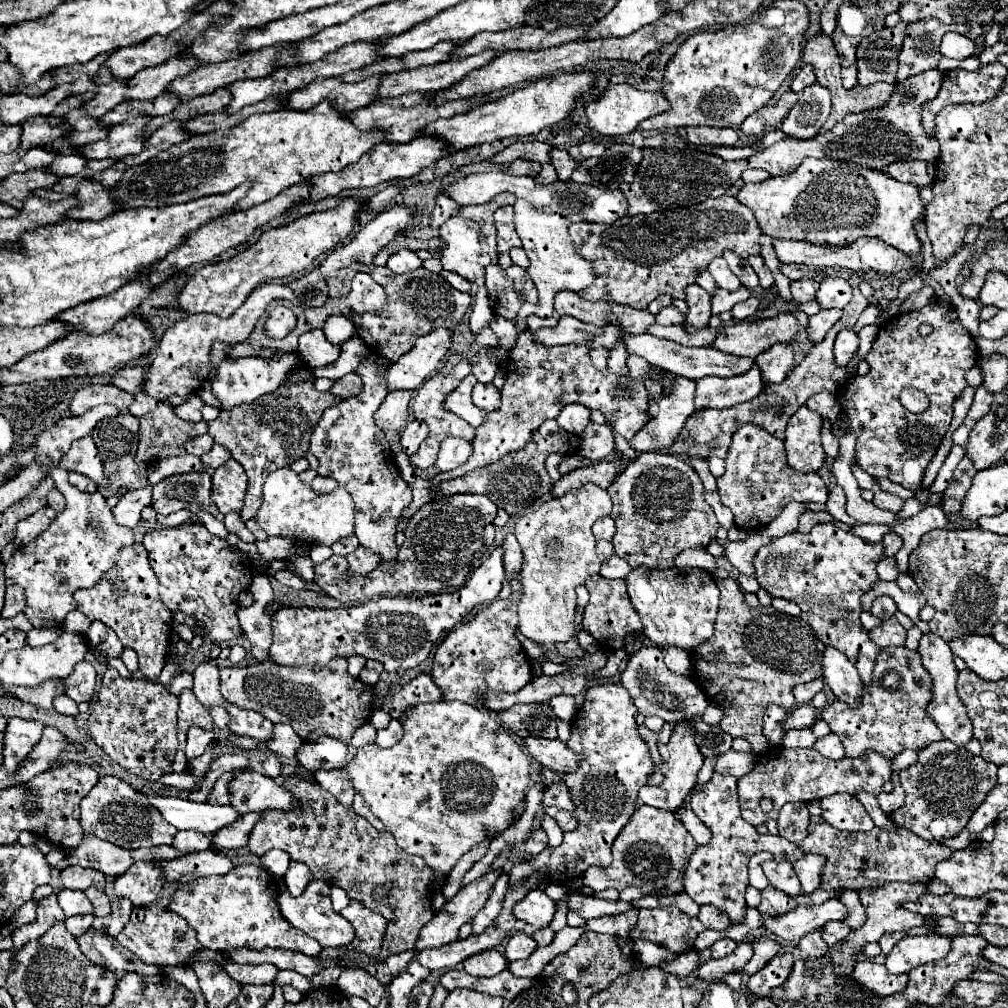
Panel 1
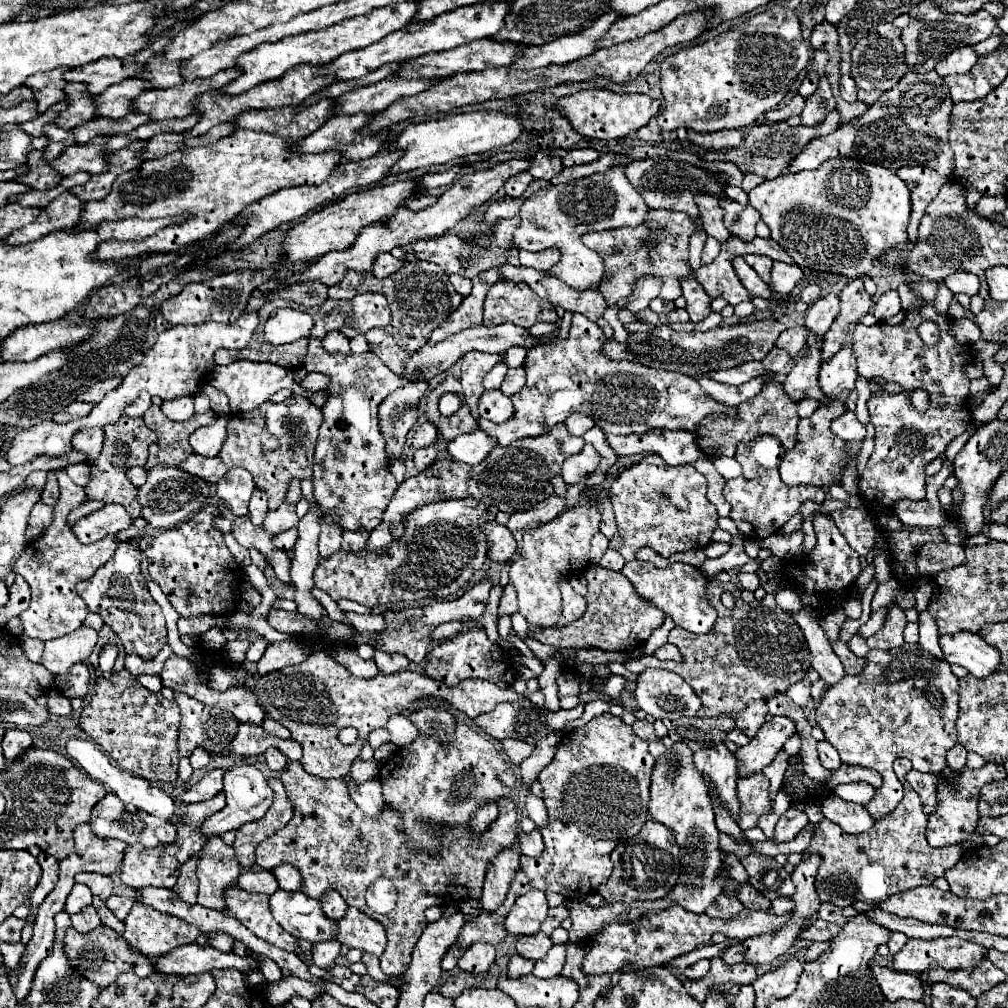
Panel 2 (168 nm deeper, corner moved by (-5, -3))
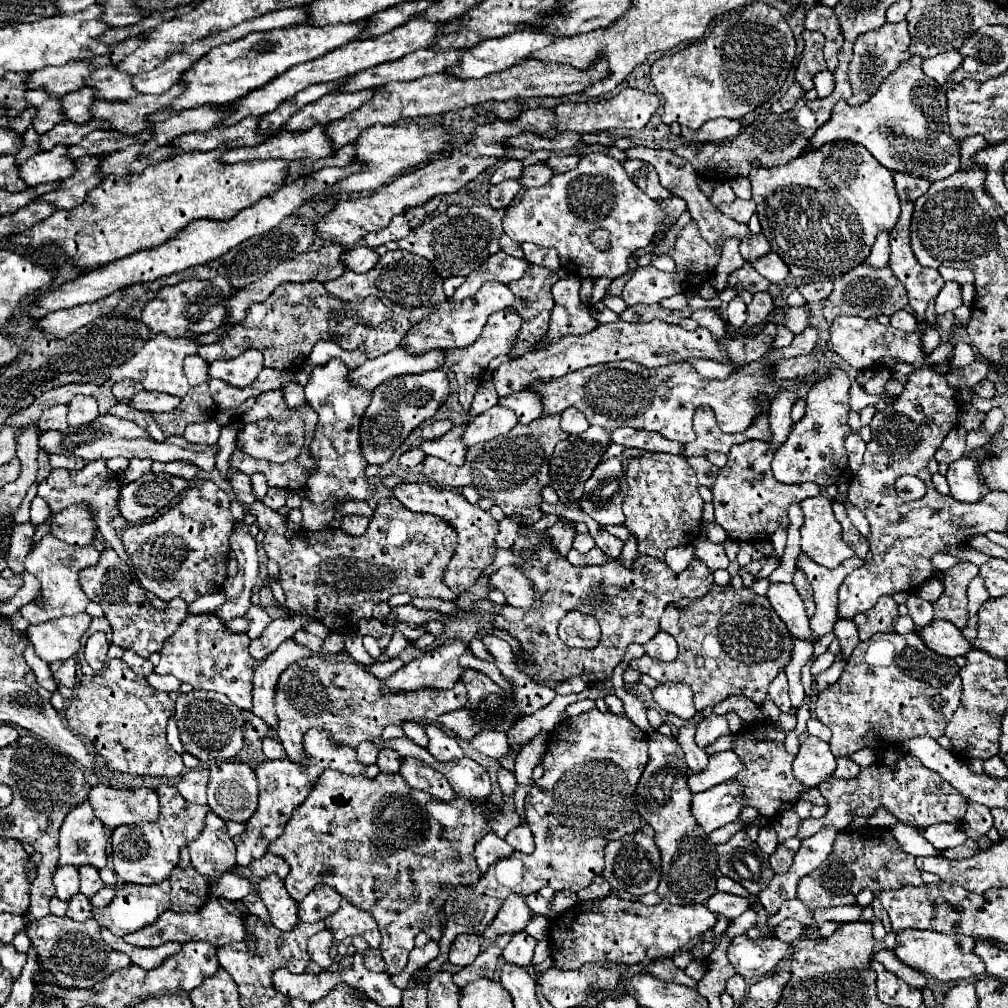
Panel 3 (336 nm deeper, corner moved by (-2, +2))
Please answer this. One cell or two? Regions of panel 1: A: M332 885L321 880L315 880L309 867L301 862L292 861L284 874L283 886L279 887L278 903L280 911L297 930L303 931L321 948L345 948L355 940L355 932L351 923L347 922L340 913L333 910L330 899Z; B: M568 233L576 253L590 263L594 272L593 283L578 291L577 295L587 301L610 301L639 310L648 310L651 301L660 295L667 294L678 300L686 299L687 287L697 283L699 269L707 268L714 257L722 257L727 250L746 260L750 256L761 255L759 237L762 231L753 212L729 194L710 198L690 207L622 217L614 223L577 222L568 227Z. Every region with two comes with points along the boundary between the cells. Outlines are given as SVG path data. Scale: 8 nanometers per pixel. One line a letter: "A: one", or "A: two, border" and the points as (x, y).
A: two, border (314, 880), (297, 896), (294, 896), (282, 886)
B: one

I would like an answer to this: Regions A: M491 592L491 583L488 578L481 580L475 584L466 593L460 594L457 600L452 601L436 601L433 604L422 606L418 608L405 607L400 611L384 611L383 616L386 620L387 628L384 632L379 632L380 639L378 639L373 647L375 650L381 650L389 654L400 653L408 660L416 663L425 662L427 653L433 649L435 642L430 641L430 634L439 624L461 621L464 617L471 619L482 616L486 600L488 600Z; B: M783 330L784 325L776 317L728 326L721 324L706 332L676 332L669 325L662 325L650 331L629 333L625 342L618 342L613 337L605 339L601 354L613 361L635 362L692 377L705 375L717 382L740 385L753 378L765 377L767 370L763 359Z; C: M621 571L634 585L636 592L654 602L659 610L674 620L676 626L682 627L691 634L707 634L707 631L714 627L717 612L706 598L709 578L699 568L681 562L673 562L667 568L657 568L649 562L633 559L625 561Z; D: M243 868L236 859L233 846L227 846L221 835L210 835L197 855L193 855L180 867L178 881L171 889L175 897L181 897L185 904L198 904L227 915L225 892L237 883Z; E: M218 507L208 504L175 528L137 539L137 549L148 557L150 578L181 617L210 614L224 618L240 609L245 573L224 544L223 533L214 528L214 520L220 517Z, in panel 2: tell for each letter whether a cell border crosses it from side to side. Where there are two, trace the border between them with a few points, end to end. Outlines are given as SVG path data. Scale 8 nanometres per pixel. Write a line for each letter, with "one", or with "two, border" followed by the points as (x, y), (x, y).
A: one
B: two, border (762, 361), (745, 361), (740, 365), (727, 369), (712, 370), (705, 375)
C: one
D: two, border (197, 855), (195, 869), (197, 877), (197, 902)
E: one

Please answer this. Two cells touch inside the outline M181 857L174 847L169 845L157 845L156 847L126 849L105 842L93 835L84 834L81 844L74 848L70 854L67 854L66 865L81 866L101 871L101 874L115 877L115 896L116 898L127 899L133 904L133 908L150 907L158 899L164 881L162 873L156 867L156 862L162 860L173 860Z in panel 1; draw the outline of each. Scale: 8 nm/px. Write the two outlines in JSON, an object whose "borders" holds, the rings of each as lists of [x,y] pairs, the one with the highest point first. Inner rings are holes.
{"borders":[[[[84,834],[81,844],[67,854],[66,865],[91,868],[101,871],[101,874],[106,876],[117,878],[119,875],[125,874],[125,871],[128,871],[134,863],[173,860],[178,856],[181,857],[182,854],[178,854],[178,851],[169,845],[126,849],[93,835]]],[[[141,861],[115,878],[114,891],[116,898],[127,899],[133,904],[133,908],[139,909],[153,906],[162,887],[164,881],[156,862]]]]}

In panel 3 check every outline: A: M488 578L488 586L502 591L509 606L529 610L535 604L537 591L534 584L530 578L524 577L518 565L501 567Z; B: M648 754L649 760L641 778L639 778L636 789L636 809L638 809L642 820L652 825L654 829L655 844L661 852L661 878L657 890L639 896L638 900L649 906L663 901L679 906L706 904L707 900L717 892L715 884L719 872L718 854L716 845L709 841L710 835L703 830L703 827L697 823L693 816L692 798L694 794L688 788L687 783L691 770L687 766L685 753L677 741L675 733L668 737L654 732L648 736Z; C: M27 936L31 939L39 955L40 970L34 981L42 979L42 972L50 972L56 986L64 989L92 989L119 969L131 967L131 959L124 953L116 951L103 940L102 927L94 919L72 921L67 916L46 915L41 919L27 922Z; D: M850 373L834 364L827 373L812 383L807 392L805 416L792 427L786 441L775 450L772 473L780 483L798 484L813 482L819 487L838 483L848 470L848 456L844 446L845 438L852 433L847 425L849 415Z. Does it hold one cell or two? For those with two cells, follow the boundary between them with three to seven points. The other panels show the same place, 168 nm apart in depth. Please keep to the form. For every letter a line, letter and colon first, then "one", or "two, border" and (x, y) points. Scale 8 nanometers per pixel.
A: one
B: one
C: one
D: one

